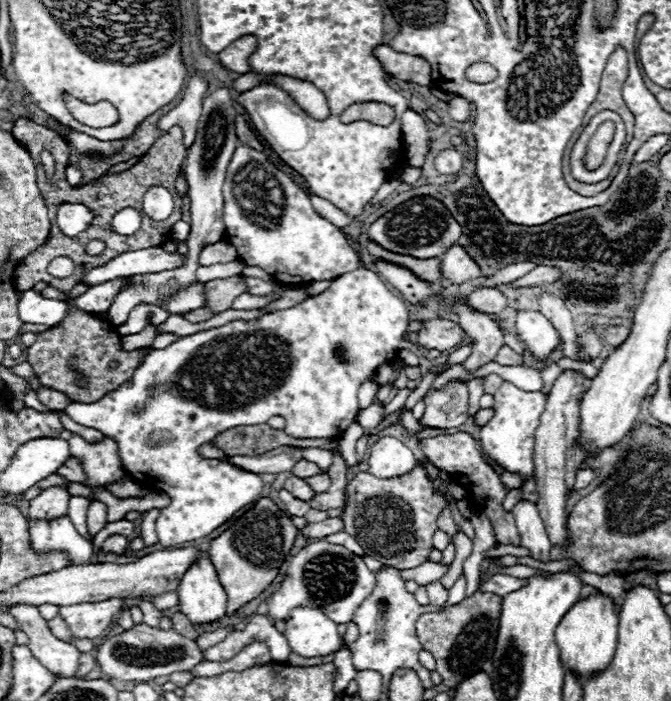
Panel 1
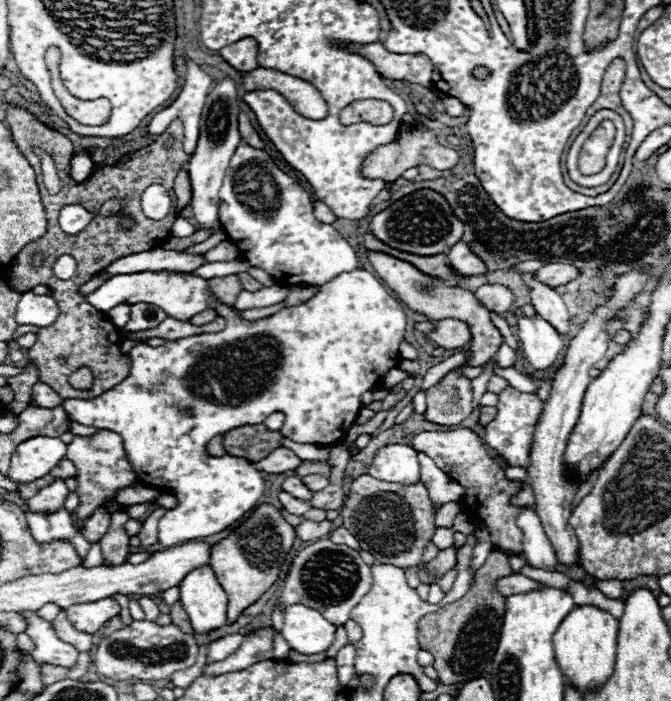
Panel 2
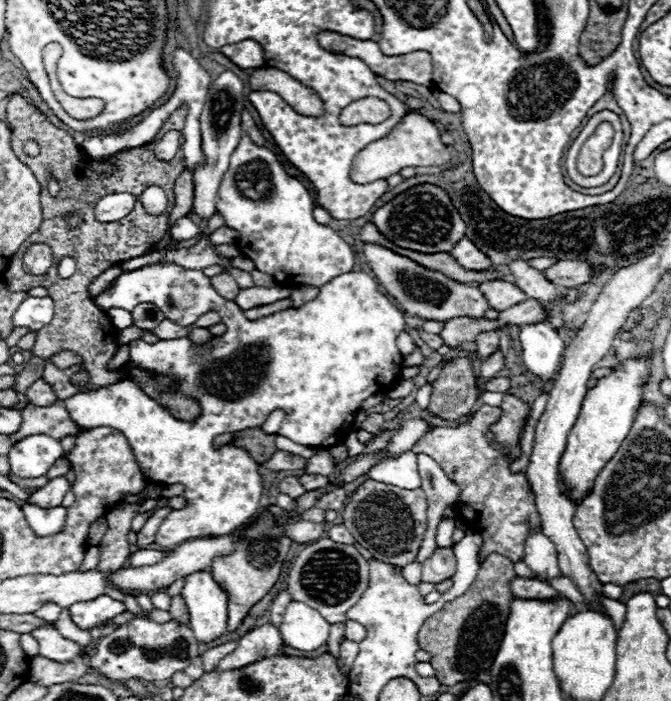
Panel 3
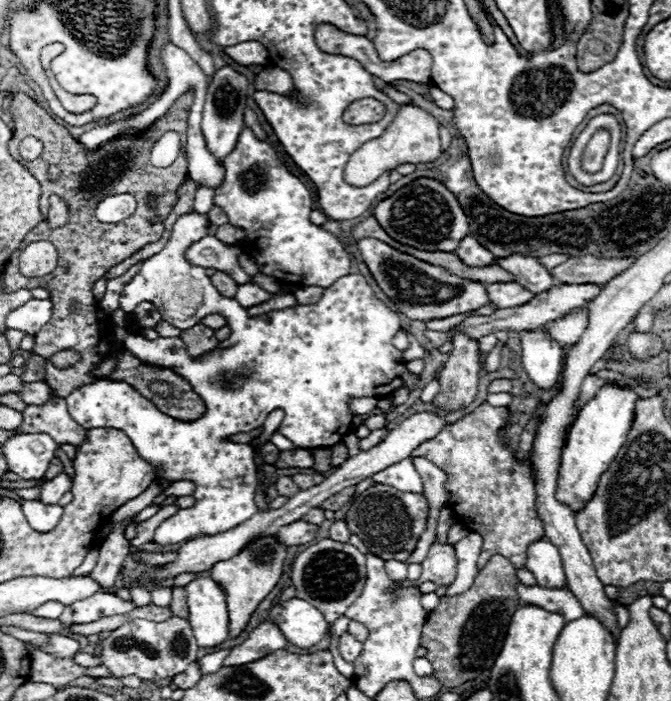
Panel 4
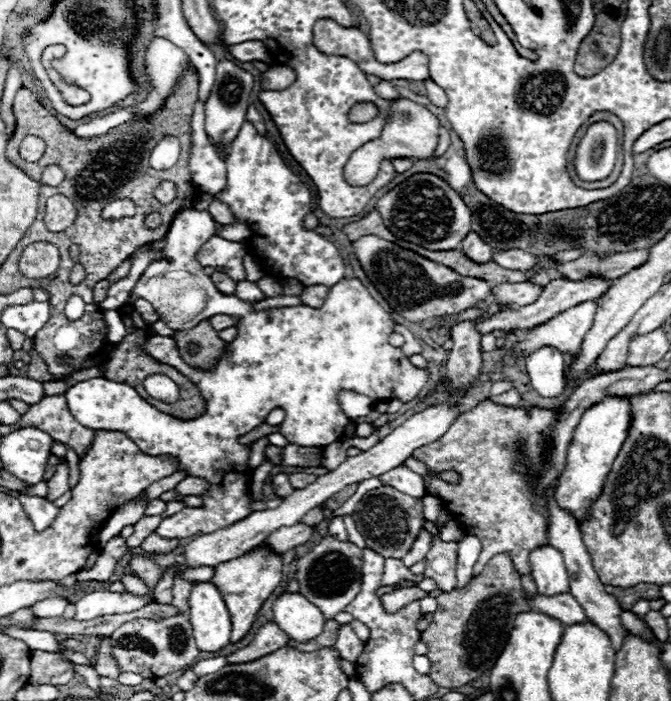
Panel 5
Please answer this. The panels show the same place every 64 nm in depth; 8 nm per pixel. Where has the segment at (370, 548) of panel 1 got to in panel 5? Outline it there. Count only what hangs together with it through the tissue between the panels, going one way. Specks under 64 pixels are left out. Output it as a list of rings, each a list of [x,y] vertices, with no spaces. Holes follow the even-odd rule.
[[[380,486],[376,490],[366,492],[350,516],[354,518],[358,532],[364,536],[366,546],[384,558],[402,560],[408,554],[408,550],[412,548],[420,530],[424,528],[422,498],[414,498],[404,492],[396,492],[396,488],[388,488],[388,486]]]

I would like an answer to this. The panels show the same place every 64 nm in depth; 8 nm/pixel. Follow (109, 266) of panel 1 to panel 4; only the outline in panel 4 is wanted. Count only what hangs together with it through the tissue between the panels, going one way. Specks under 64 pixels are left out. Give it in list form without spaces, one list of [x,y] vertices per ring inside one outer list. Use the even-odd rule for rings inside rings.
[[[208,234],[196,244],[192,244],[186,250],[184,258],[190,264],[200,266],[200,268],[214,268],[214,270],[226,272],[236,284],[248,284],[250,276],[240,268],[238,254],[242,254],[238,246],[228,246]]]

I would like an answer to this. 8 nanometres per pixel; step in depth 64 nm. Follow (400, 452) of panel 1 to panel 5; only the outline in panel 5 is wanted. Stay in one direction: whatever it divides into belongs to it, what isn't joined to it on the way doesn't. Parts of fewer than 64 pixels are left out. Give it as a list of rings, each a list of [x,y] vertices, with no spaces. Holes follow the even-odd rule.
[[[400,464],[396,468],[392,468],[390,472],[384,472],[380,476],[382,484],[386,486],[392,486],[404,494],[410,494],[410,496],[416,496],[416,498],[422,498],[426,494],[426,488],[424,488],[424,478],[416,472],[412,472],[408,466]]]

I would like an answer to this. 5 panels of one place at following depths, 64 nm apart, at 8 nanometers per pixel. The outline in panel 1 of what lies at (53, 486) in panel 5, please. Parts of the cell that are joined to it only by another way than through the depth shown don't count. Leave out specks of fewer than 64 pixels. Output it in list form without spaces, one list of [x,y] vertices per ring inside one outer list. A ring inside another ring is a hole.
[[[48,488],[40,496],[30,500],[28,518],[44,520],[44,522],[62,518],[68,514],[68,500],[70,500],[70,494],[64,488]]]

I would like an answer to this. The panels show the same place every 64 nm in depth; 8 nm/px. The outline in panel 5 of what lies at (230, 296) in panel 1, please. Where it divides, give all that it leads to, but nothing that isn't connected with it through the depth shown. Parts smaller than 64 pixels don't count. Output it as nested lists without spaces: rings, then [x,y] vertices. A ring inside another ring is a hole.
[[[214,272],[212,276],[212,282],[216,284],[216,288],[224,294],[234,294],[234,288],[236,288],[236,282],[232,278],[228,278],[224,272]]]

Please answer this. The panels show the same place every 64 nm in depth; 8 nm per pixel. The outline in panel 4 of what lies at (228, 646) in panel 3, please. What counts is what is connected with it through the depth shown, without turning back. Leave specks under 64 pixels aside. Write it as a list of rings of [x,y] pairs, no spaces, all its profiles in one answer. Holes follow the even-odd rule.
[[[224,648],[224,650],[212,652],[212,654],[206,654],[204,658],[200,658],[200,660],[198,660],[200,672],[202,672],[202,674],[212,674],[212,672],[216,672],[216,670],[222,666],[224,656],[228,656],[228,652],[230,652],[230,648]]]

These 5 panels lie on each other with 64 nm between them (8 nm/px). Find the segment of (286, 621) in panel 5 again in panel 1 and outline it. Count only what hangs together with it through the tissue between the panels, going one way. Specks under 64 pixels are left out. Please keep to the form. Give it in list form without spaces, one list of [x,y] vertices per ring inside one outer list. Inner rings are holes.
[[[294,608],[286,622],[286,640],[294,654],[304,658],[328,656],[340,650],[342,638],[336,622],[316,608]]]

